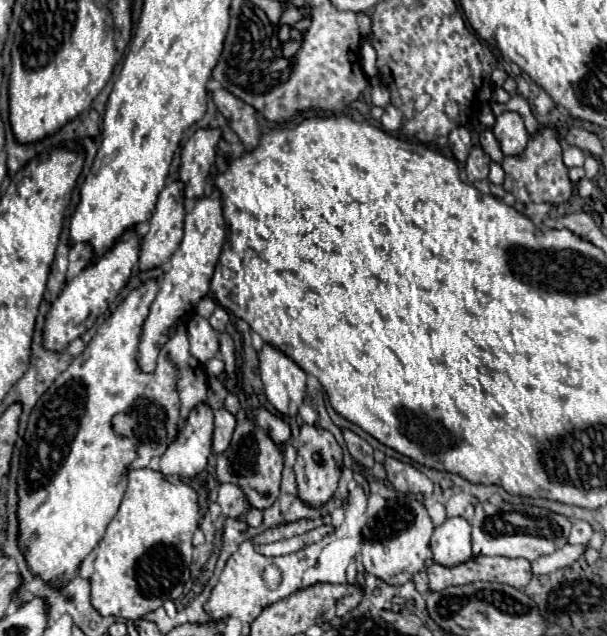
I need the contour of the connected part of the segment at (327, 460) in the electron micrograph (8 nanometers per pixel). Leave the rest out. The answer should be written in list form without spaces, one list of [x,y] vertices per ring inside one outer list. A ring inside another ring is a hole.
[[[302,425],[298,439],[298,457],[300,459],[296,459],[294,471],[296,471],[300,497],[312,507],[320,507],[336,493],[340,469],[342,469],[342,449],[330,431],[316,425]]]

